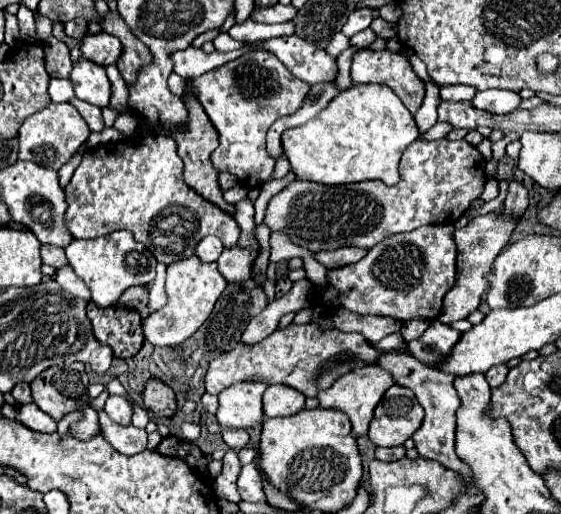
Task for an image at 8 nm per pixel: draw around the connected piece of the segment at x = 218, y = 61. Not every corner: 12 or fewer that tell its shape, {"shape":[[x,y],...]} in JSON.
{"shape":[[251,46],[227,53],[187,47],[171,53],[173,71],[199,77],[240,57]]}

